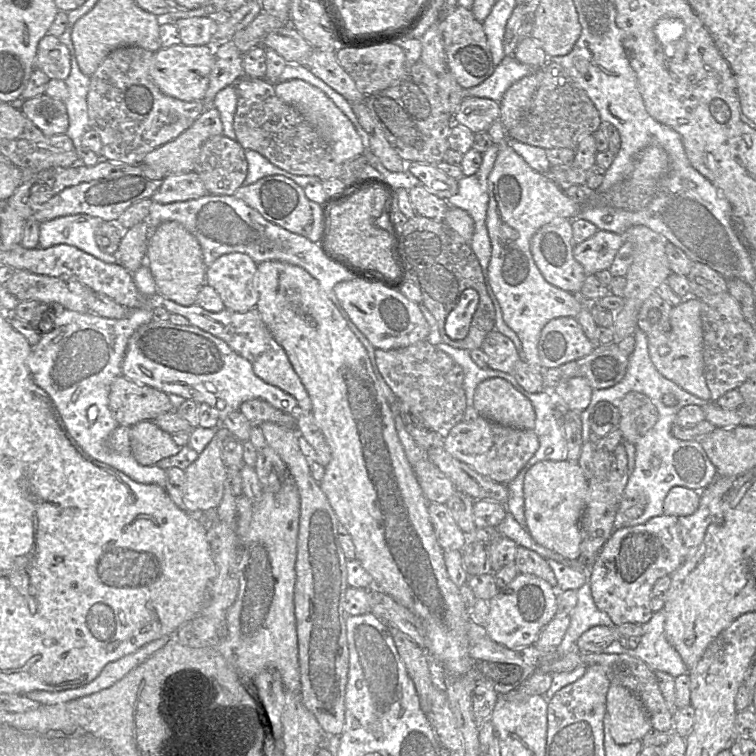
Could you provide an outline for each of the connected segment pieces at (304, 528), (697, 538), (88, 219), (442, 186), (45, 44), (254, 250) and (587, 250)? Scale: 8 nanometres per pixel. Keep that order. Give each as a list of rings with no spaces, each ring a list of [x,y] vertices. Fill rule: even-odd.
[[[273,422],[260,425],[268,446],[273,448],[287,466],[289,478],[295,483],[300,499],[299,525],[297,535],[297,554],[295,562],[296,581],[294,587],[294,606],[298,640],[298,660],[300,667],[300,697],[305,707],[315,716],[328,736],[340,736],[345,723],[345,692],[349,668],[349,652],[346,637],[344,598],[348,586],[346,558],[337,539],[338,521],[309,470],[305,456],[298,446],[300,436],[296,429],[284,427]]]
[[[707,488],[700,491],[697,510],[688,516],[660,515],[643,524],[615,529],[598,553],[596,560],[588,571],[593,600],[597,608],[611,618],[616,625],[625,623],[645,624],[653,615],[650,603],[651,591],[655,582],[675,572],[694,552],[704,539],[711,524],[723,523],[723,499],[712,496]]]
[[[87,214],[62,216],[39,223],[40,248],[68,244],[93,255],[106,263],[115,263],[113,254],[103,252],[97,245],[95,232],[103,219]]]
[[[411,162],[408,171],[417,177],[430,193],[439,198],[449,199],[458,192],[458,179],[448,176],[437,165]]]
[[[46,34],[38,43],[35,68],[44,72],[49,79],[65,80],[71,70],[70,52],[68,48],[57,37]]]
[[[206,195],[197,199],[161,204],[153,201],[150,213],[146,217],[149,226],[149,236],[163,222],[177,221],[182,224],[198,240],[203,261],[209,267],[217,258],[233,252],[247,254],[259,264],[264,261],[280,261],[306,270],[315,278],[328,298],[333,302],[351,331],[362,343],[370,358],[376,379],[383,396],[391,406],[397,400],[394,393],[386,384],[376,363],[375,349],[364,334],[352,322],[334,293],[334,286],[343,281],[352,280],[352,276],[340,266],[327,260],[321,253],[316,242],[311,242],[304,236],[292,233],[268,220],[257,210],[248,206],[243,200],[234,195]]]
[[[598,229],[593,236],[575,245],[573,255],[586,275],[593,275],[609,270],[623,243],[622,235]]]

